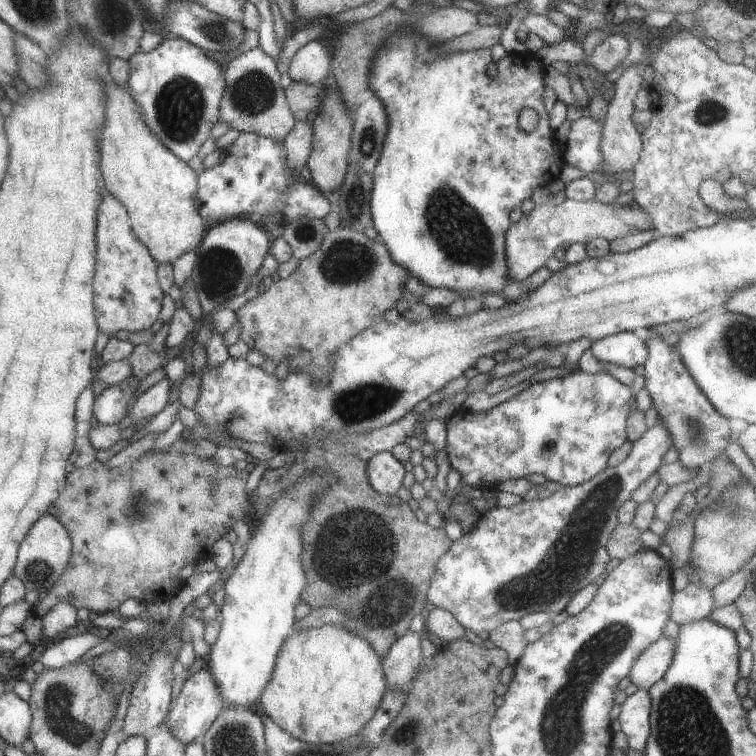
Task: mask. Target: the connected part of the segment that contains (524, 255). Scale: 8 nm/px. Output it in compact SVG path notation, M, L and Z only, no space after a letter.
M565 199L561 204L551 201L535 205L529 214L521 215L517 222L511 223L504 238L505 264L508 278L519 282L544 266L545 261L553 256L561 244L590 241L601 237L608 242L627 235L653 230L651 217L633 201L620 205L618 203L601 204L591 201L574 201Z

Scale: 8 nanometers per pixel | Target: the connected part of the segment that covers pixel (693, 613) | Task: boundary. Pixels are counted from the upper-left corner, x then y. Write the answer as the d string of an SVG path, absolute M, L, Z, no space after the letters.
M688 583L683 590L673 592L668 617L680 625L707 617L713 608L711 591Z

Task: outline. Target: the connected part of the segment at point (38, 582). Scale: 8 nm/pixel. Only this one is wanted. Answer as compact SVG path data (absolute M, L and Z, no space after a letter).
M45 512L21 540L12 574L23 583L26 590L35 590L38 594L37 600L40 601L63 572L70 555L70 548L70 538L65 527L61 526L53 515Z

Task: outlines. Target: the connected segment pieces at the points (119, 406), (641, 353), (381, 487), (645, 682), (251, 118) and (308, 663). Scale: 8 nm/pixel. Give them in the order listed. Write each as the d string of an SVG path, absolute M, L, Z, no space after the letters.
M133 376L109 385L95 397L92 404L92 416L99 425L117 425L119 420L127 415L127 404L137 387Z
M633 331L607 335L601 340L592 342L587 351L601 363L629 370L641 365L646 359L646 346Z
M391 451L375 453L366 462L366 475L371 489L384 495L393 495L403 480L403 464Z
M661 636L640 652L628 672L629 682L642 689L655 684L671 664L673 644L670 638Z
M254 47L227 63L223 69L225 88L219 103L218 121L239 132L257 133L277 140L294 130L296 122L279 87L280 74L275 61L259 47Z
M339 626L295 629L283 641L257 703L293 738L314 746L331 744L358 734L373 716L387 688L381 668L369 644Z

